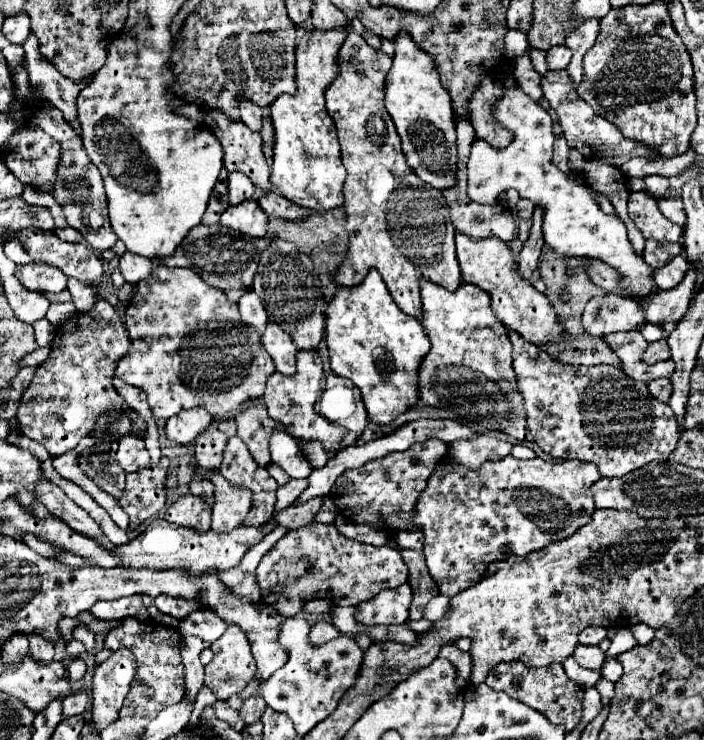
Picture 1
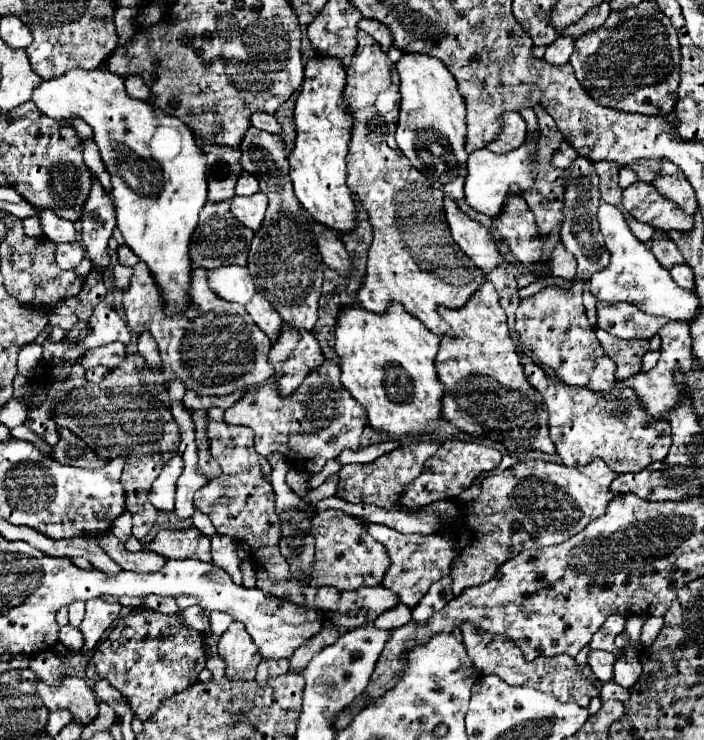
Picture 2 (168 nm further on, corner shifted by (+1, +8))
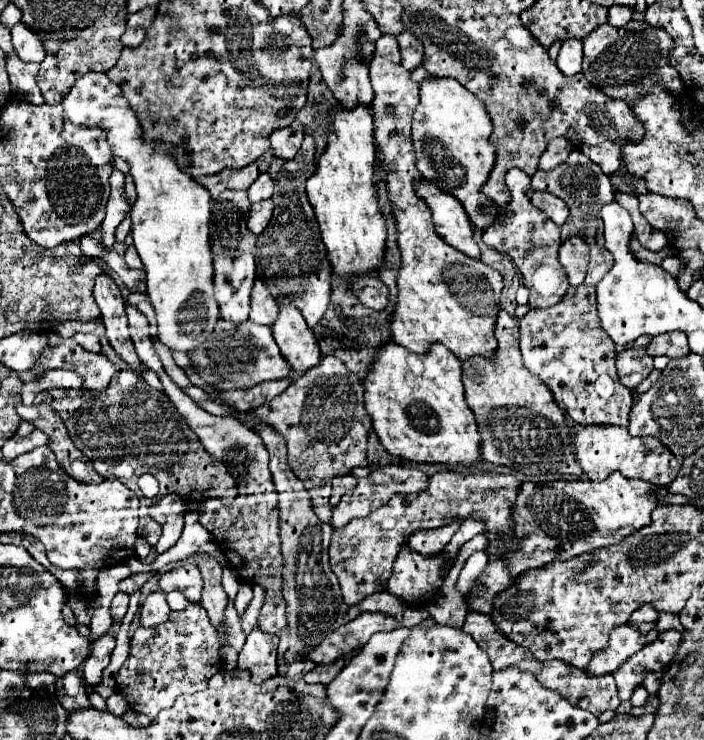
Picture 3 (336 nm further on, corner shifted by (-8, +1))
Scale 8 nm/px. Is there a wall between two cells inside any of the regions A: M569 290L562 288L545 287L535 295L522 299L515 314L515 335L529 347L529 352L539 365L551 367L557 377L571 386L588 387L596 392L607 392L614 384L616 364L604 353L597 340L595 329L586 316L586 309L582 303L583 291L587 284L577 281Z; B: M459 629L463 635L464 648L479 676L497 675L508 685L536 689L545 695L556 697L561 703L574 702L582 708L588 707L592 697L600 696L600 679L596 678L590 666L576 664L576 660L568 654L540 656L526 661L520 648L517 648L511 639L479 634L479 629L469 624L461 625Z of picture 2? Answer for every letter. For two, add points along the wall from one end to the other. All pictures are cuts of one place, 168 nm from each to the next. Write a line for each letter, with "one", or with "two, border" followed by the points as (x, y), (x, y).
A: one
B: one

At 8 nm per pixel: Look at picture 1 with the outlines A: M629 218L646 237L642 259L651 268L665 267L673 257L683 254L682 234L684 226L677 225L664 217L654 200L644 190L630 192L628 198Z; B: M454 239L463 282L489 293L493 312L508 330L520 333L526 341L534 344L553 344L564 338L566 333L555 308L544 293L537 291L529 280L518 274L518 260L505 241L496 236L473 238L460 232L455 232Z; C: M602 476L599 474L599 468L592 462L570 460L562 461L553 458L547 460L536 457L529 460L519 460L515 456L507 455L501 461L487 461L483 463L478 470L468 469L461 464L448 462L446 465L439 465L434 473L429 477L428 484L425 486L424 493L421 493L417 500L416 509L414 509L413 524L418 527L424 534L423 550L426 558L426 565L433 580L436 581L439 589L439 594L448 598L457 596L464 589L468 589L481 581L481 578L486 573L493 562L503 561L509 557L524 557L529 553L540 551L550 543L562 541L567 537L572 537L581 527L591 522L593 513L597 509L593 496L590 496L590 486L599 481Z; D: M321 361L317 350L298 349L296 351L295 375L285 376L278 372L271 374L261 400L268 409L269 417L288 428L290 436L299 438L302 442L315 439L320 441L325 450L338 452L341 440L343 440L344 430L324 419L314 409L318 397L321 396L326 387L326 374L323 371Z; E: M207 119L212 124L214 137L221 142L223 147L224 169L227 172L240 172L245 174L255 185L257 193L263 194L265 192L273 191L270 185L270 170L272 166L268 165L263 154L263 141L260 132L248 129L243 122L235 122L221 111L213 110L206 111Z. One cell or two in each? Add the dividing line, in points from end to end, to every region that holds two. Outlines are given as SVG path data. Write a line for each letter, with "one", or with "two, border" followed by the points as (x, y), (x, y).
A: two, border (646, 240), (663, 241), (680, 241)
B: one
C: one
D: one
E: one

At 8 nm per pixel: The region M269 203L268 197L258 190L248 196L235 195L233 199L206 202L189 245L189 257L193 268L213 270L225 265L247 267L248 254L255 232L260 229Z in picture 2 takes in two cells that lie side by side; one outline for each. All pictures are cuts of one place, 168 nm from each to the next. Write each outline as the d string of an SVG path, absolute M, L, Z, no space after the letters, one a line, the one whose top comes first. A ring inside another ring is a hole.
M258 190L248 196L235 195L229 206L232 216L245 227L256 232L260 229L269 203L268 197Z
M231 200L209 203L206 202L200 211L199 219L189 245L189 257L193 268L213 270L225 265L247 267L248 254L255 232L240 224L229 209Z

